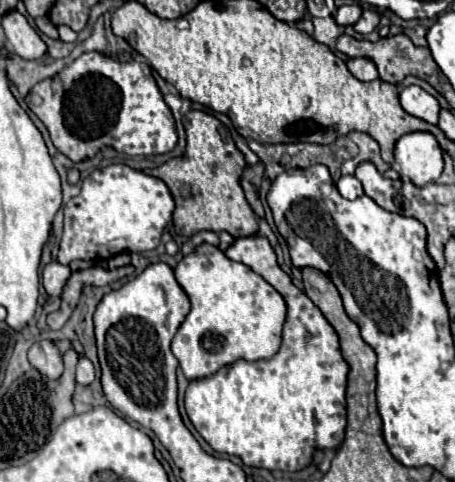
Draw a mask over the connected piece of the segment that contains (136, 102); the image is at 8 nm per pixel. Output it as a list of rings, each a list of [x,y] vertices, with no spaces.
[[[96,51],[84,53],[56,77],[44,79],[38,85],[34,85],[24,101],[30,107],[30,111],[34,111],[34,115],[50,131],[50,139],[54,147],[60,153],[68,155],[72,161],[94,157],[106,145],[116,147],[116,151],[122,151],[128,155],[158,155],[158,153],[168,153],[170,149],[174,149],[178,141],[176,129],[174,129],[174,117],[152,79],[150,67],[138,61],[118,63]]]

